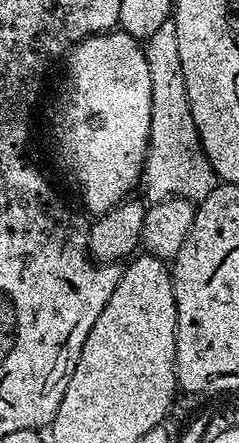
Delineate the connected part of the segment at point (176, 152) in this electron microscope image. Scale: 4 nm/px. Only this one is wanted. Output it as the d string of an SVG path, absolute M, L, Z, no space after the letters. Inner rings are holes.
M166 23L146 38L145 52L151 80L151 141L147 145L145 162L146 200L156 203L170 197L182 197L198 203L213 192L217 178L215 168L209 163L199 141L199 132L187 102L185 75L181 71L181 51L177 51L174 24Z

